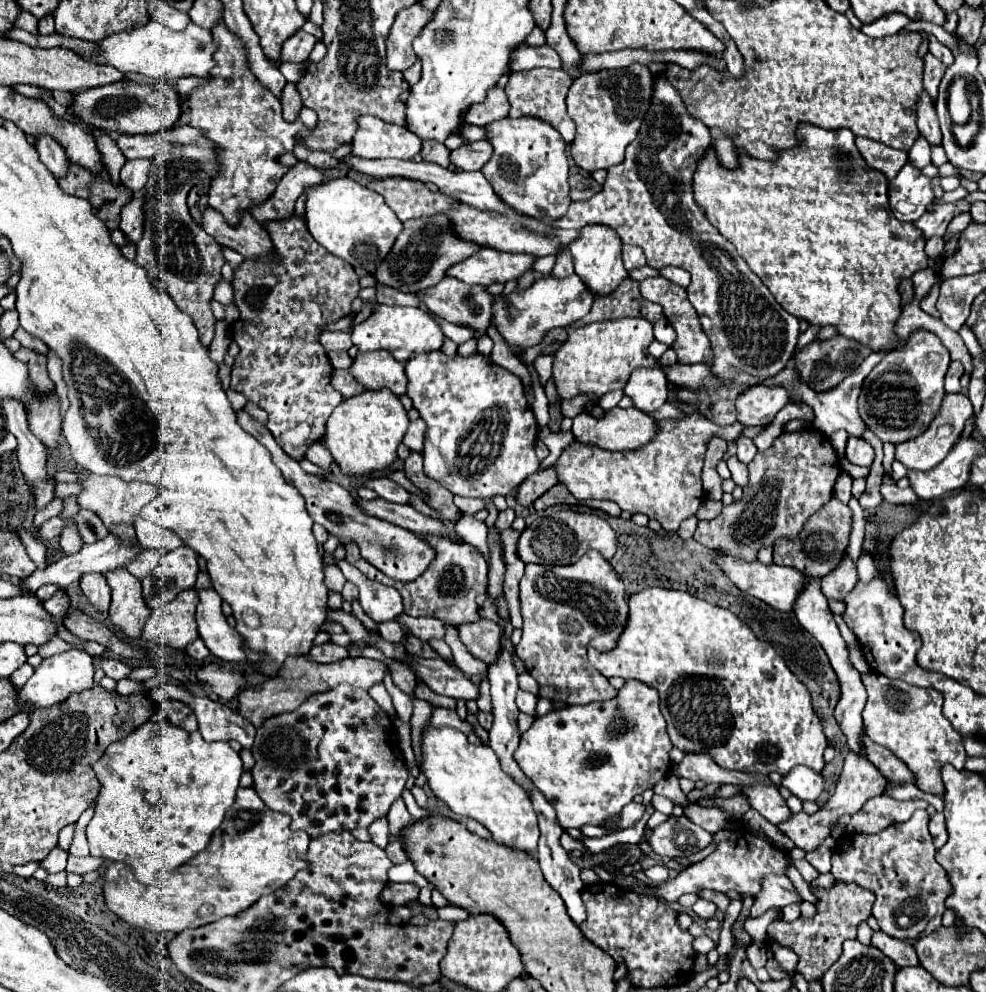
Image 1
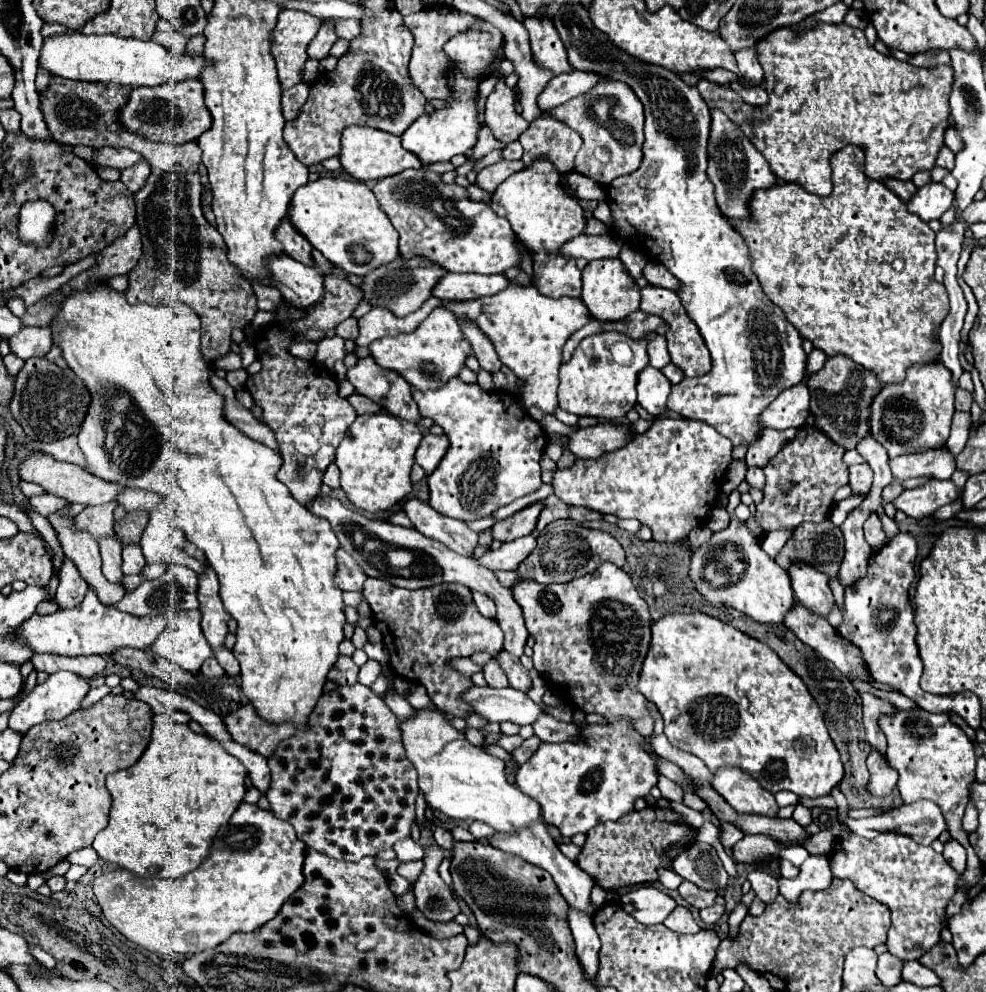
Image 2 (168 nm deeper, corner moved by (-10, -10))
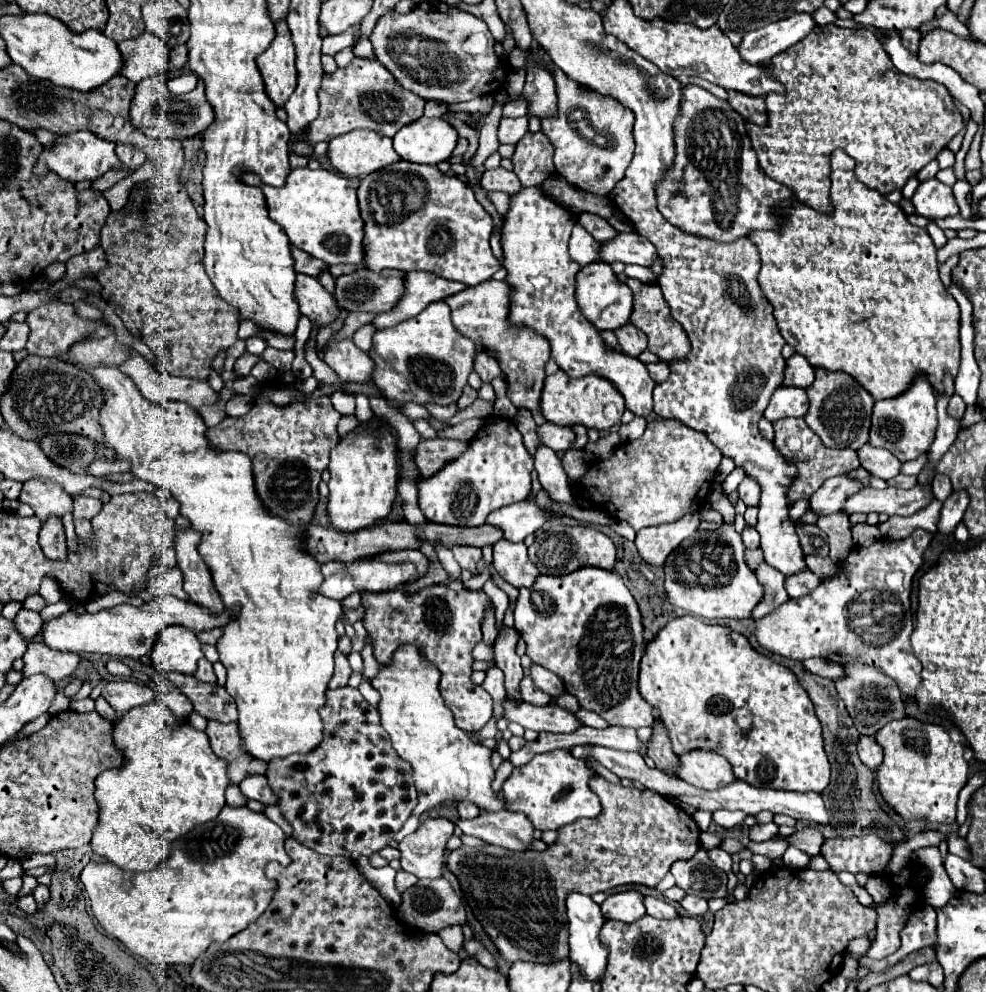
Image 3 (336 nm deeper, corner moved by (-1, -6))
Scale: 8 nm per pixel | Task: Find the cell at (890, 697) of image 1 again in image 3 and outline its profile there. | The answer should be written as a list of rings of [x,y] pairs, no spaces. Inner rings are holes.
[[[911,717],[887,723],[875,739],[885,751],[885,759],[877,767],[877,785],[887,805],[905,821],[925,821],[925,829],[951,825],[955,821],[957,795],[965,787],[969,773],[963,745],[953,743],[941,725]]]

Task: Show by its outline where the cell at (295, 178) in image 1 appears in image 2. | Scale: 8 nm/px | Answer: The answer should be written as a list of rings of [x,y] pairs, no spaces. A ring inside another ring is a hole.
[[[284,217],[282,223],[278,225],[278,229],[276,229],[276,239],[282,243],[282,251],[284,251],[286,255],[290,255],[292,259],[296,259],[296,261],[300,261],[300,263],[304,263],[304,265],[310,265],[310,267],[314,265],[312,255],[310,255],[312,245],[310,245],[308,239],[292,225],[292,221],[290,221],[288,217]]]

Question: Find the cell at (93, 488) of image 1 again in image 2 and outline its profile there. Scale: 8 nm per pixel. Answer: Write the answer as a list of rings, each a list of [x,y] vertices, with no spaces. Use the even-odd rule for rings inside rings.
[[[36,453],[30,455],[22,465],[20,465],[20,477],[24,481],[32,481],[42,485],[48,493],[54,493],[58,497],[66,497],[70,503],[82,503],[86,507],[90,505],[102,505],[102,503],[112,503],[118,499],[118,495],[126,489],[124,485],[118,483],[108,483],[104,479],[98,479],[94,475],[90,475],[88,471],[84,471],[80,465],[74,463],[62,463],[56,461],[54,457],[46,455],[46,453]]]

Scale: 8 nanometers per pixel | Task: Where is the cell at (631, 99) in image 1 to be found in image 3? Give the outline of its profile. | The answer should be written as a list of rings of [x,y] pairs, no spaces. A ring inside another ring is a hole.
[[[553,69],[559,113],[547,121],[541,121],[543,133],[555,147],[553,163],[555,171],[567,179],[567,183],[595,195],[609,195],[633,157],[633,117],[629,109],[623,109],[611,97],[599,97],[595,91],[581,91],[581,85],[571,81],[559,69]]]

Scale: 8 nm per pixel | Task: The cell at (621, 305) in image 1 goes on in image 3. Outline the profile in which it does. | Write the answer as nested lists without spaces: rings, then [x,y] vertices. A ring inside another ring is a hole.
[[[631,323],[621,327],[621,329],[617,329],[615,335],[617,335],[621,351],[625,355],[639,357],[647,349],[647,337],[643,337],[643,333],[639,329],[635,329],[635,325],[631,325]]]

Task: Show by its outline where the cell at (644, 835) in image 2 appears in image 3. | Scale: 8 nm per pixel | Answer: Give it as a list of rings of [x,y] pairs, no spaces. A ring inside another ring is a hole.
[[[591,777],[589,789],[601,801],[601,813],[593,819],[579,819],[557,831],[557,839],[545,851],[509,851],[495,845],[483,847],[461,847],[449,853],[447,867],[461,881],[463,895],[481,921],[483,929],[501,951],[507,961],[533,961],[551,963],[561,961],[567,955],[567,921],[557,891],[609,891],[619,885],[645,885],[655,887],[671,869],[675,861],[687,861],[695,855],[699,845],[701,829],[681,807],[667,801],[655,791],[641,791],[635,787],[623,787],[605,781],[603,777]]]

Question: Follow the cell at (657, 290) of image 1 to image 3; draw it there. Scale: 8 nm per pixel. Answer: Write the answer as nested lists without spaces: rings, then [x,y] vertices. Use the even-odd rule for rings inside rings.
[[[627,279],[625,283],[633,291],[633,307],[635,307],[635,311],[631,315],[631,323],[647,335],[647,339],[649,339],[649,351],[655,353],[655,355],[659,355],[659,359],[665,361],[665,363],[679,361],[679,357],[687,355],[691,351],[689,337],[683,331],[683,327],[677,321],[673,321],[673,317],[669,313],[669,307],[665,305],[665,299],[661,295],[659,285],[657,283],[641,283],[637,279]]]

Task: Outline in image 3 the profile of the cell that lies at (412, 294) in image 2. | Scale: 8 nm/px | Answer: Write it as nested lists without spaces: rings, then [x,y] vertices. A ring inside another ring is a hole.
[[[357,269],[351,275],[341,275],[335,279],[335,301],[341,309],[347,311],[369,311],[369,313],[383,313],[393,309],[393,305],[403,295],[403,275],[395,269],[385,269],[383,273],[371,273],[369,269]]]

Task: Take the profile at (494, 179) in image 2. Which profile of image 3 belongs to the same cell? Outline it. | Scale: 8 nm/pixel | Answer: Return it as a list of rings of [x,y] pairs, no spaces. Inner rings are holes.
[[[499,167],[499,169],[491,169],[483,173],[481,187],[485,191],[503,191],[507,195],[513,195],[513,193],[519,193],[521,183],[513,171],[505,171],[503,167]]]

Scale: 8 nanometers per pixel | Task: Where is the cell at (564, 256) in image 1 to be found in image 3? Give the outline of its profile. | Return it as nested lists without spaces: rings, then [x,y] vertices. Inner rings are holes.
[[[577,223],[569,240],[569,254],[579,265],[591,265],[593,261],[603,261],[599,257],[599,243],[583,231],[583,227]]]

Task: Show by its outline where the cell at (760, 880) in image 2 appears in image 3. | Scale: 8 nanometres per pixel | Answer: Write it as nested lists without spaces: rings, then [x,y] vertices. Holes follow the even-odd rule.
[[[711,849],[709,851],[709,859],[723,871],[731,871],[731,855],[723,849]]]

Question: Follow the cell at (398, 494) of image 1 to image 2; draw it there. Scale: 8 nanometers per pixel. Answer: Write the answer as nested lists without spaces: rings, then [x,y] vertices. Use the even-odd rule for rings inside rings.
[[[418,497],[406,499],[402,509],[422,535],[444,543],[460,555],[474,553],[474,547],[478,545],[478,533],[470,531],[462,521],[444,517],[442,513],[432,509],[430,503],[420,501]]]

